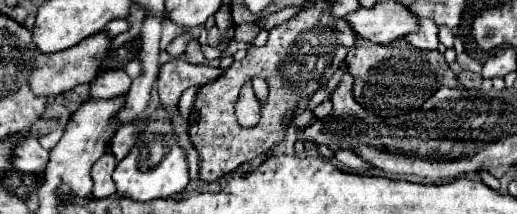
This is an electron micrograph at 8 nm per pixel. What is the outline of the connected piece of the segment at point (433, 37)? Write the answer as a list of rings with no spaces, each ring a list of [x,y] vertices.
[[[419,18],[419,30],[405,34],[405,40],[419,50],[435,50],[439,40],[437,40],[437,24],[429,22],[429,18]]]

